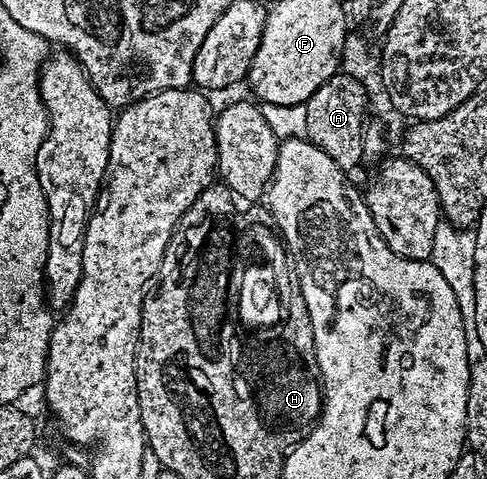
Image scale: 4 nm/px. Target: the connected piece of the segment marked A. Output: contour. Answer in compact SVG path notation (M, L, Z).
M338 74L327 78L323 86L319 86L319 90L315 90L315 94L311 94L311 98L304 104L307 108L307 139L319 146L319 150L323 150L323 154L327 154L335 166L352 170L357 163L362 163L361 136L367 123L364 87L355 78Z

